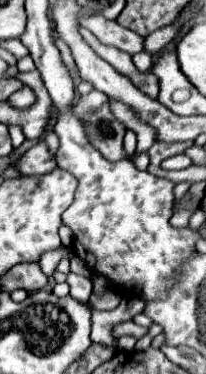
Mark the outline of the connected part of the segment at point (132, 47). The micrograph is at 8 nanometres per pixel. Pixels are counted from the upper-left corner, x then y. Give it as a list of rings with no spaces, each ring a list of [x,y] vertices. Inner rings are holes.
[[[78,16],[80,24],[84,28],[88,28],[90,32],[94,32],[94,36],[102,42],[102,44],[110,44],[116,46],[128,54],[136,54],[136,52],[144,52],[144,38],[134,34],[132,30],[120,26],[116,20],[106,20],[102,16]]]

